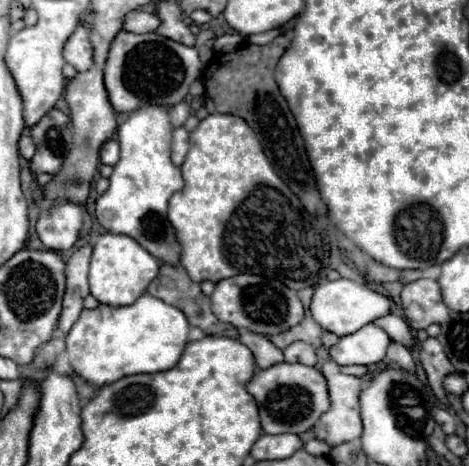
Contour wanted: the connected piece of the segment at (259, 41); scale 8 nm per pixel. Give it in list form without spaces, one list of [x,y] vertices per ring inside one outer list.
[[[271,30],[271,32],[261,32],[261,34],[255,34],[255,36],[249,36],[249,44],[257,44],[257,46],[263,46],[263,44],[269,44],[277,34],[281,34],[279,30]]]

